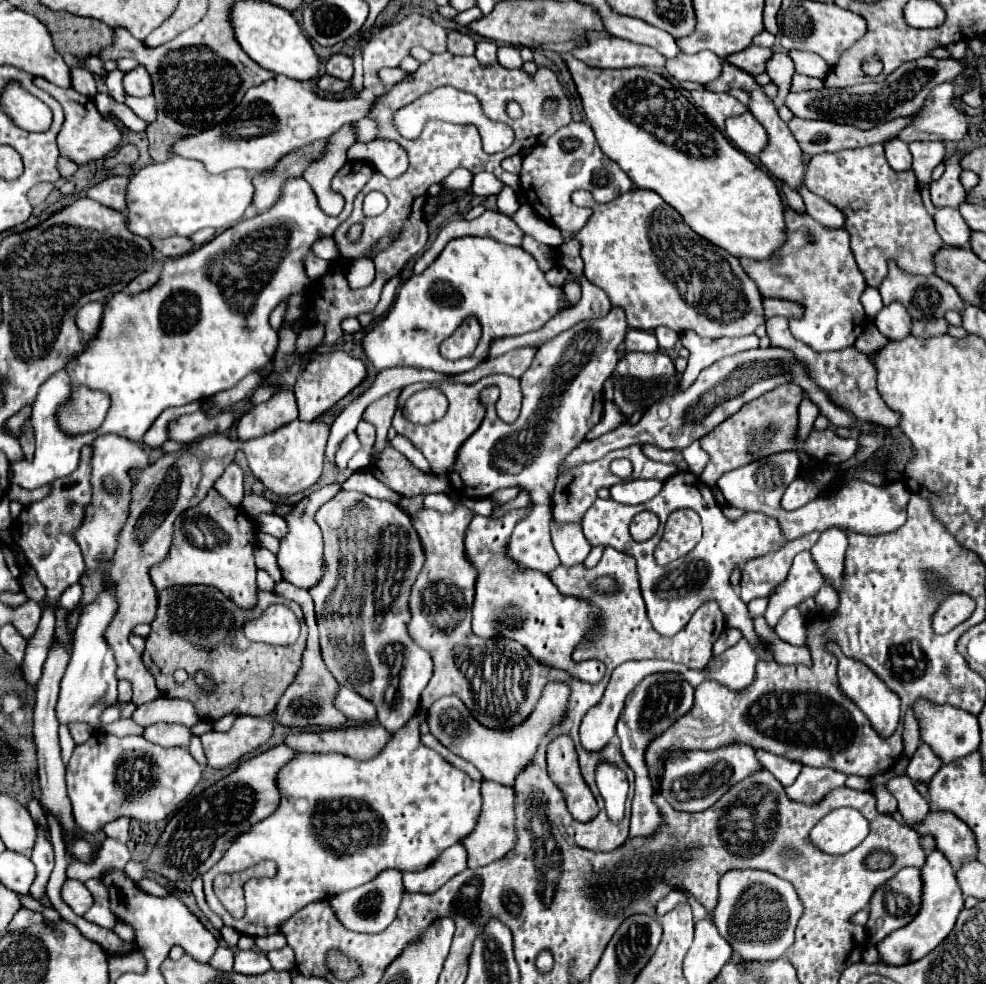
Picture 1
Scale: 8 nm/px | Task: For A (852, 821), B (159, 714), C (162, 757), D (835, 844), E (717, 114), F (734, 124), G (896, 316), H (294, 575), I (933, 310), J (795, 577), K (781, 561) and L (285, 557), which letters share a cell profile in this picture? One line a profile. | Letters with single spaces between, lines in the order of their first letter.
A D
B
C
E
F
G
H L
I
J
K

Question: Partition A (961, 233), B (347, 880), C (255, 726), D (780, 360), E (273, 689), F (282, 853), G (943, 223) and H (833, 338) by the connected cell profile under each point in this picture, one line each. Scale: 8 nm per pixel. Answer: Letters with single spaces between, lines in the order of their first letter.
A G
B F
C
D
E
H

